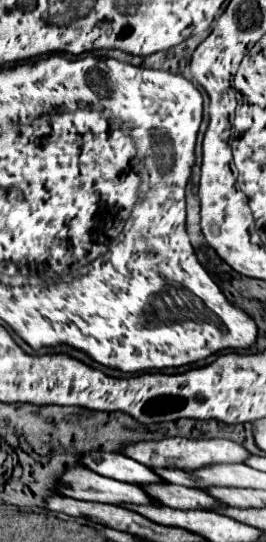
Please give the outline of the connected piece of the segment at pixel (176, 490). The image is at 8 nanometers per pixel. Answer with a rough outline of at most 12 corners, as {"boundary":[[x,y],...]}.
{"boundary":[[146,485],[144,491],[172,509],[226,507],[204,489]]}

